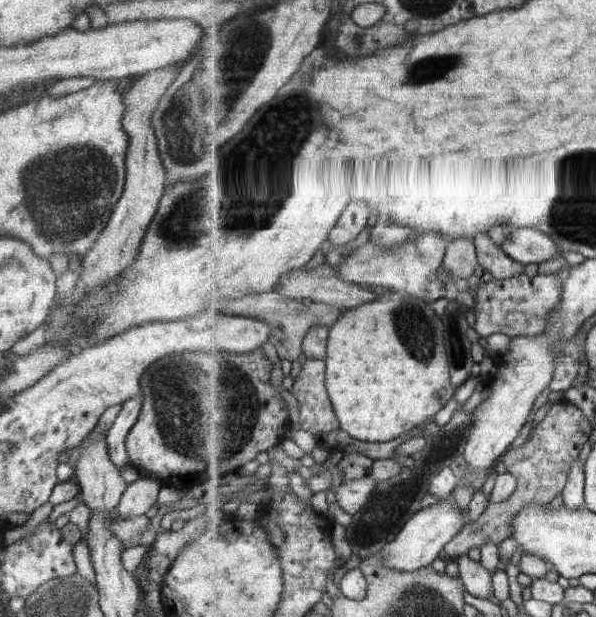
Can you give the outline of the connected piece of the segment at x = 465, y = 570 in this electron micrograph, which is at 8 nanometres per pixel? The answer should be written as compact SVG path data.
M464 554L456 560L468 591L476 597L490 599L490 596L494 595L495 573L492 573L490 569L484 571L481 561L472 559L468 554Z

